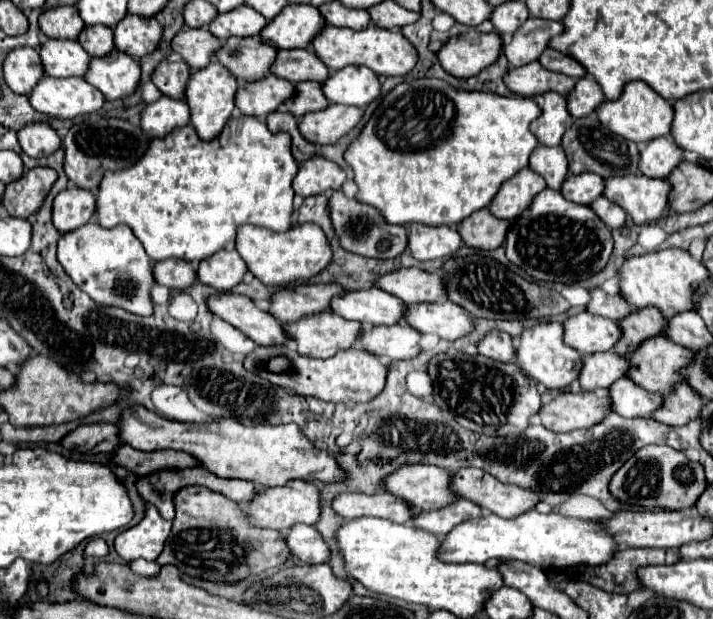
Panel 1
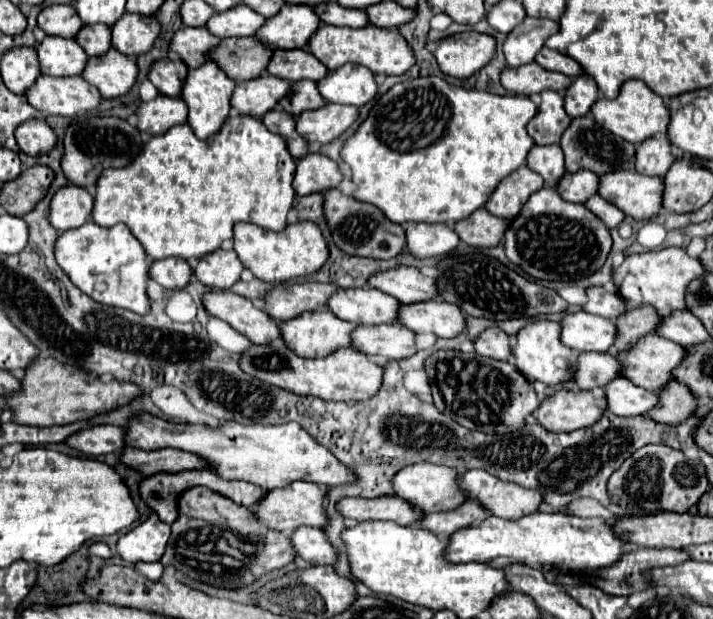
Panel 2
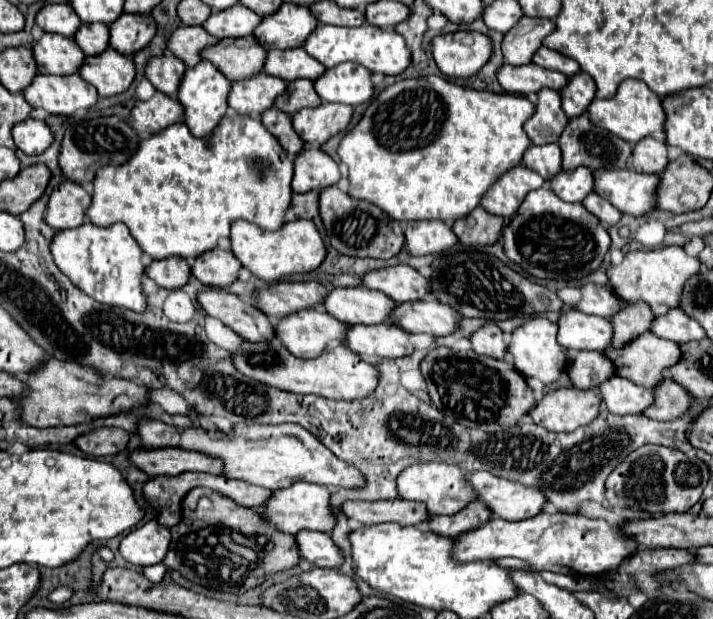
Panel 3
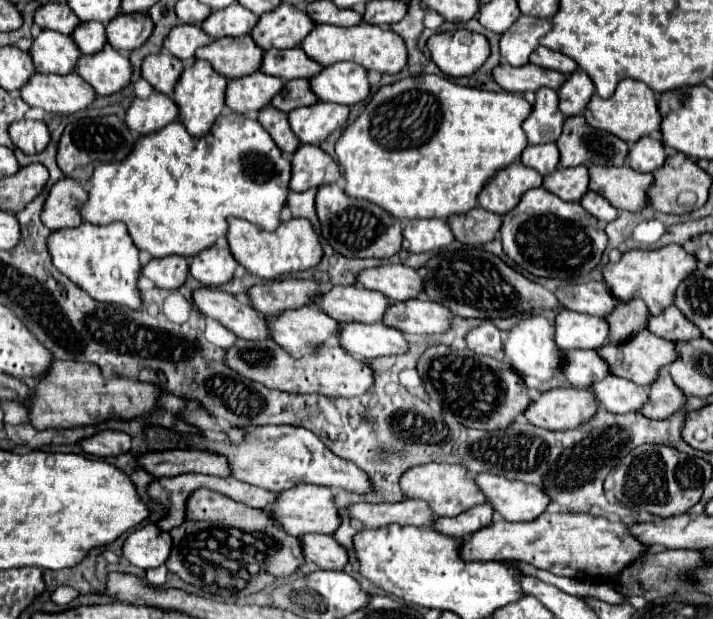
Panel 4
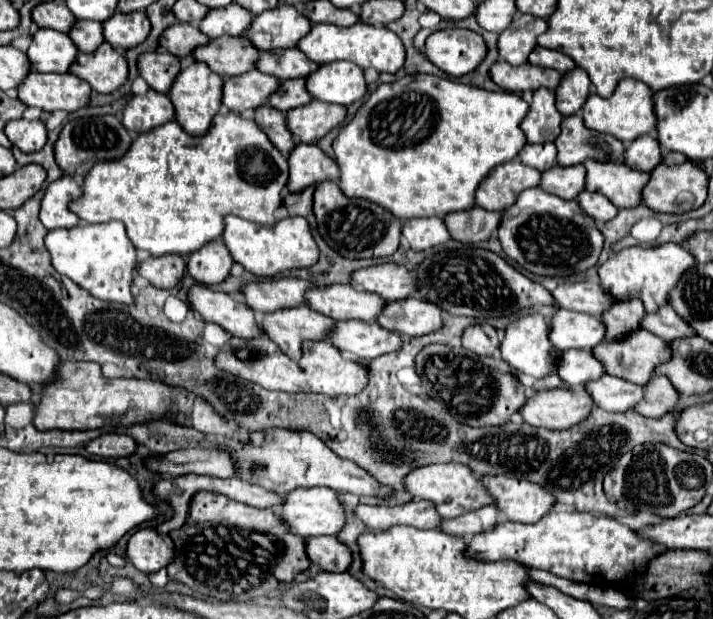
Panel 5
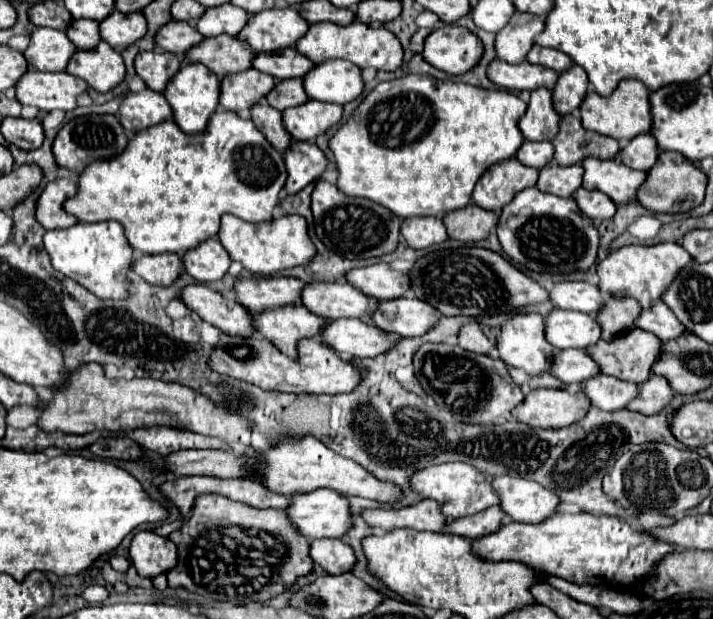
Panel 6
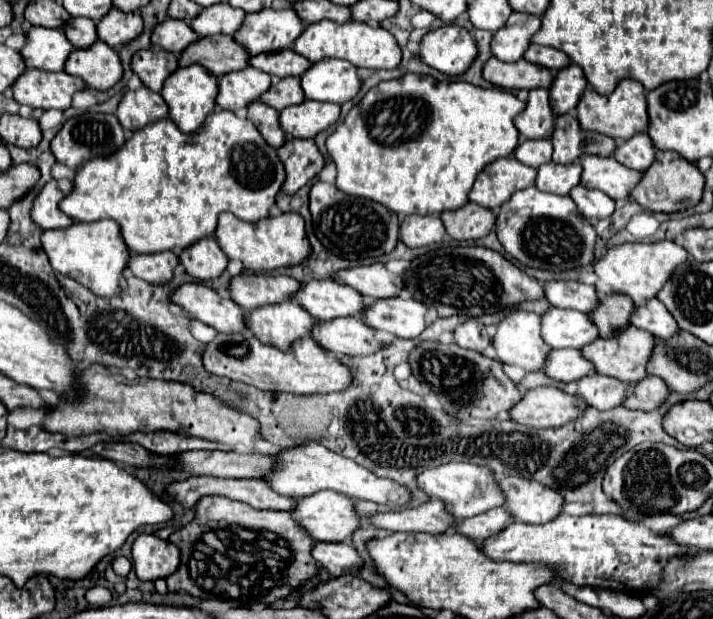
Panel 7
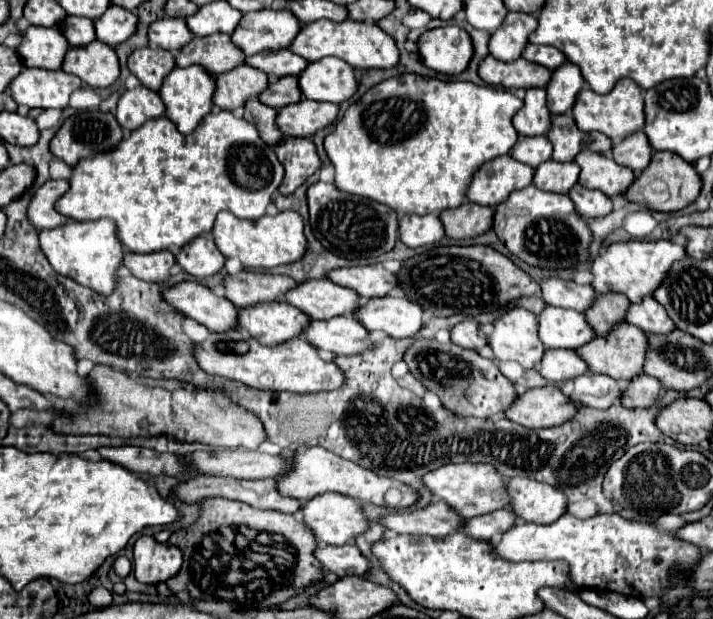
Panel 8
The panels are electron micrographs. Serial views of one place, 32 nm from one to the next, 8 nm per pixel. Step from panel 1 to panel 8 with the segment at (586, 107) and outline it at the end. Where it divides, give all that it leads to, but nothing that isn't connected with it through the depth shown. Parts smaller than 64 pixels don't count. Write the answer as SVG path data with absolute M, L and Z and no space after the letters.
M566 62L558 70L554 70L554 78L550 80L550 88L546 88L550 112L552 114L566 114L574 106L582 86L584 86L584 78L582 78L582 72L578 66Z

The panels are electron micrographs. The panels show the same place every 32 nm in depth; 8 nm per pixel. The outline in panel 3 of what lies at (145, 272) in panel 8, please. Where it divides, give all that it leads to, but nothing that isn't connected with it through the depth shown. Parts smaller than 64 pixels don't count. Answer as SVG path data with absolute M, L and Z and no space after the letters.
M184 258L154 260L146 268L146 276L152 278L158 286L162 286L166 290L182 288L188 282L190 274L192 274L192 270L190 270L190 266L188 266L188 262Z

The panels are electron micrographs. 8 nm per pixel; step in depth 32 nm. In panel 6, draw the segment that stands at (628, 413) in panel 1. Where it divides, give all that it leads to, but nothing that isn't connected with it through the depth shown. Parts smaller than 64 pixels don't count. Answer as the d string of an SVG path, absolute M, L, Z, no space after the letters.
M600 374L598 378L590 378L582 382L582 390L590 398L592 406L610 410L610 412L624 410L640 394L640 386L634 386L632 382L622 382L606 374Z

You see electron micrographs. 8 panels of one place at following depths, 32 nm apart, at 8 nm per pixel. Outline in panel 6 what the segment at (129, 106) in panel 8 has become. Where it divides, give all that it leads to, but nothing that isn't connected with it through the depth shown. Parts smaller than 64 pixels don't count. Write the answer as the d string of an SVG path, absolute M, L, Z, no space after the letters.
M146 88L140 94L128 94L120 106L120 122L126 132L140 132L148 126L162 124L172 118L172 108L164 94Z

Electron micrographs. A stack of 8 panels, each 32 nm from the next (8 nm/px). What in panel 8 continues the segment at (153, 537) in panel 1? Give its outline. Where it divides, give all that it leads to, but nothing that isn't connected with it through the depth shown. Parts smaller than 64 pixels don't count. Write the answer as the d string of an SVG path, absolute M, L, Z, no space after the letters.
M140 536L134 544L134 576L138 582L166 582L182 566L182 552L152 536Z

